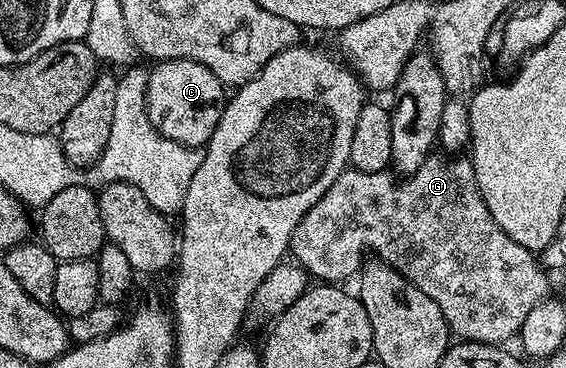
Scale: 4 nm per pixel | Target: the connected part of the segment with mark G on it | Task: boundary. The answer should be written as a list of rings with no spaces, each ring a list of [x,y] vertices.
[[[432,153],[417,173],[400,179],[390,170],[361,173],[348,169],[341,172],[317,205],[301,217],[297,229],[293,229],[289,255],[308,276],[315,278],[316,275],[319,278],[316,280],[327,285],[339,285],[350,275],[351,278],[358,276],[366,251],[372,251],[378,262],[388,263],[394,271],[405,276],[425,293],[425,297],[433,297],[433,301],[441,305],[452,336],[468,343],[503,345],[506,339],[514,340],[533,305],[549,295],[547,275],[539,268],[535,260],[538,258],[529,249],[517,245],[517,241],[493,221],[489,205],[485,205],[485,197],[481,197],[477,173],[467,157]]]

